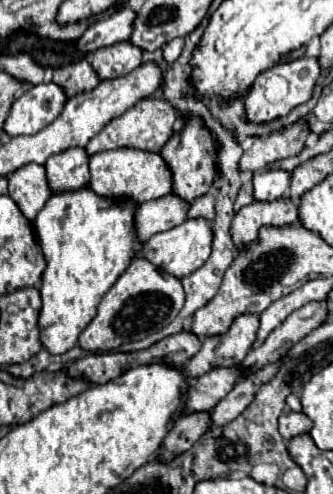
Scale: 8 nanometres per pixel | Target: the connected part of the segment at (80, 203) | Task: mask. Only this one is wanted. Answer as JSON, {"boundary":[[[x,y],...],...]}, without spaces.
{"boundary":[[[88,188],[52,194],[36,216],[36,236],[46,260],[42,274],[42,310],[38,318],[40,342],[50,354],[64,354],[76,346],[80,332],[96,316],[98,302],[128,268],[142,244],[134,236],[134,202],[100,198]]]}

